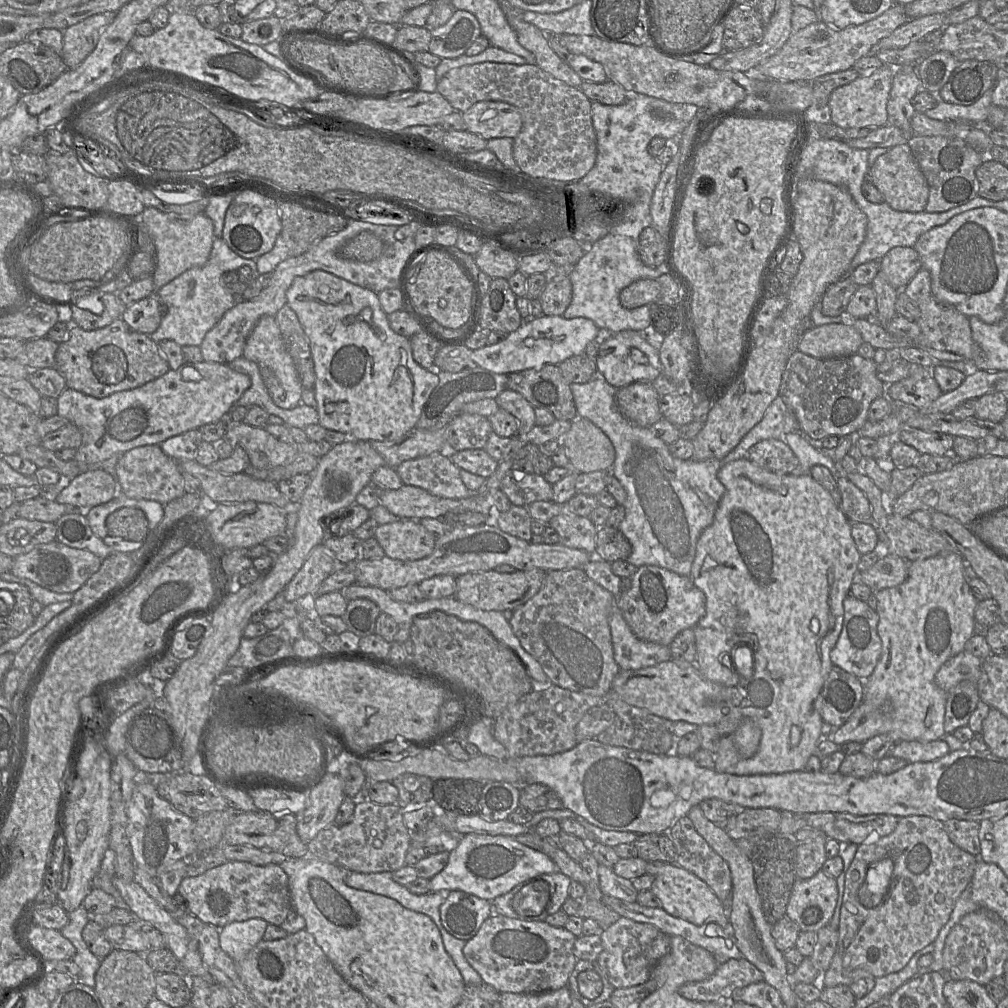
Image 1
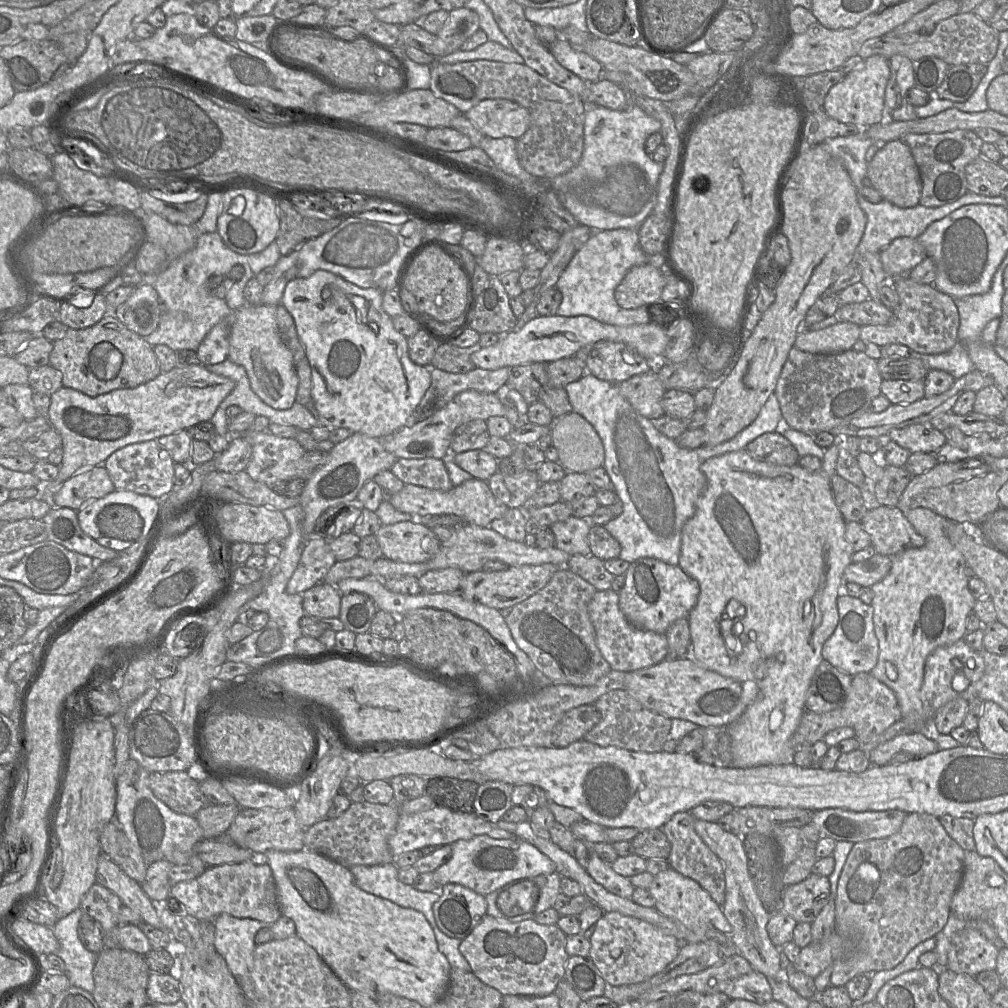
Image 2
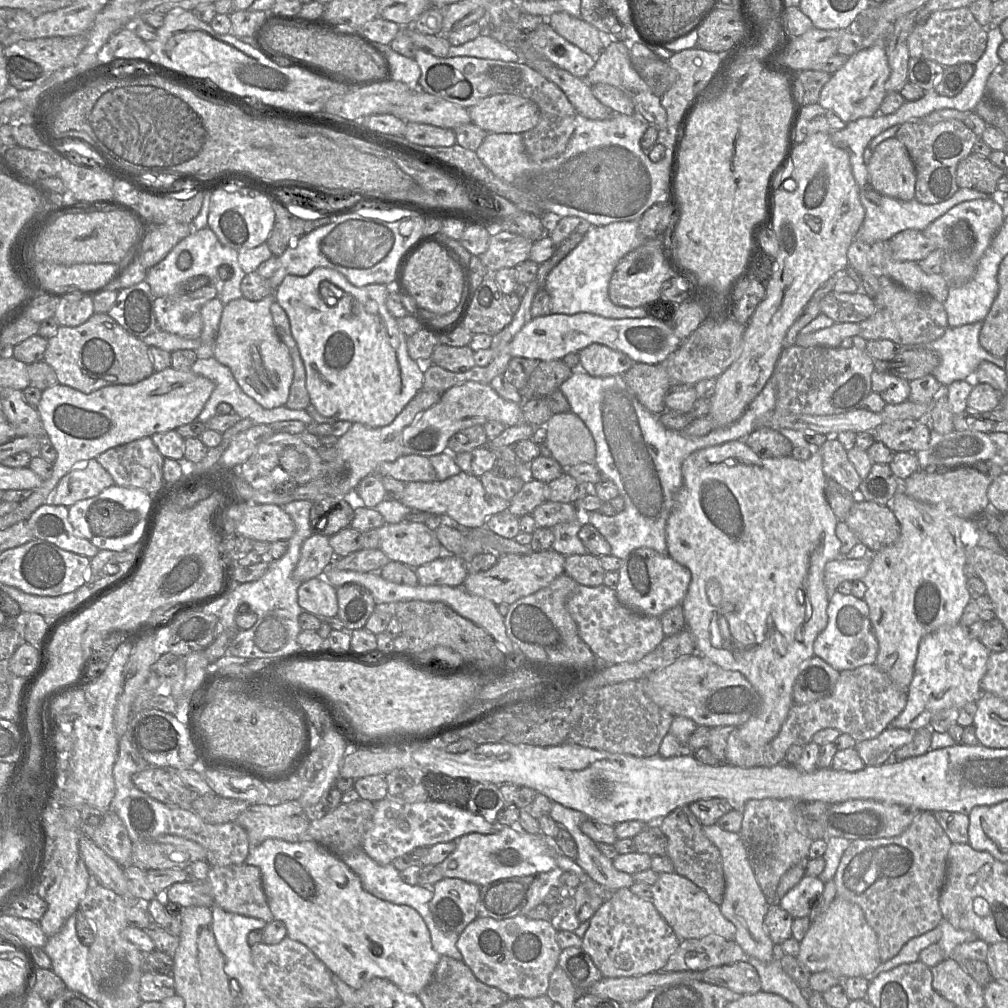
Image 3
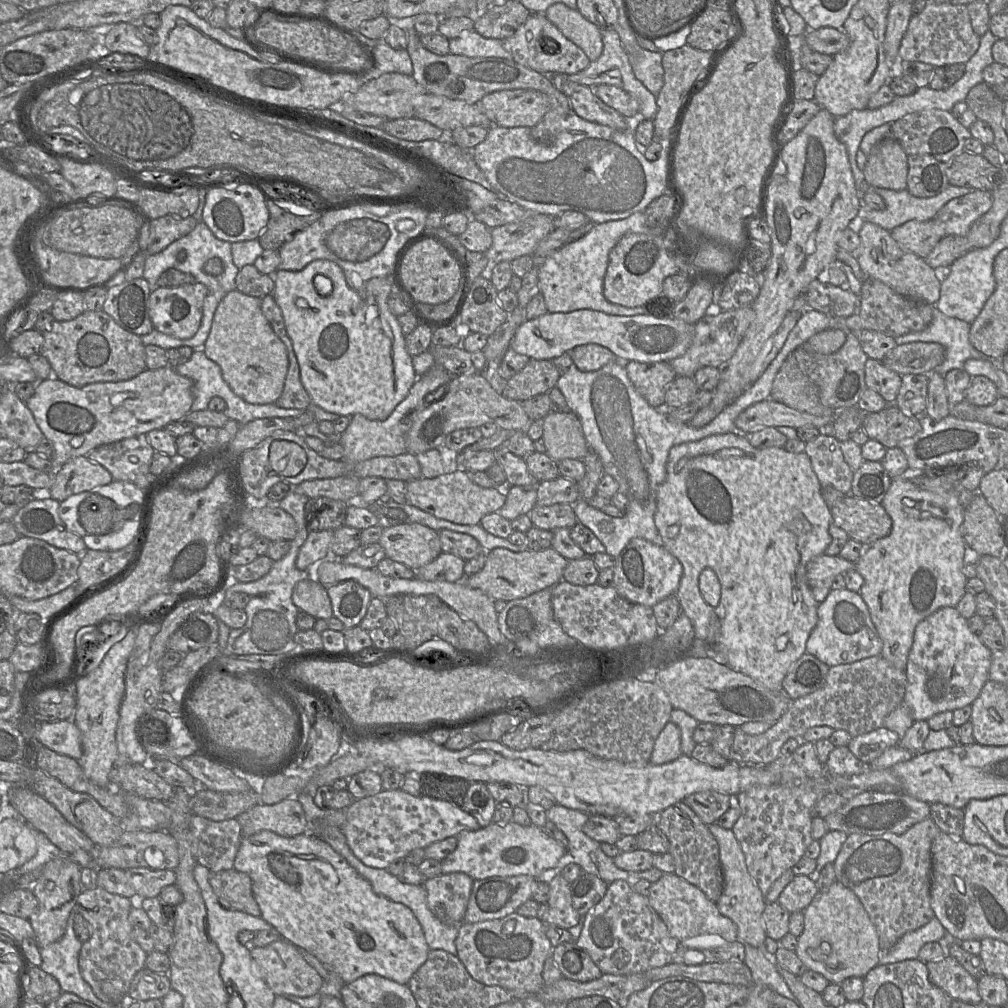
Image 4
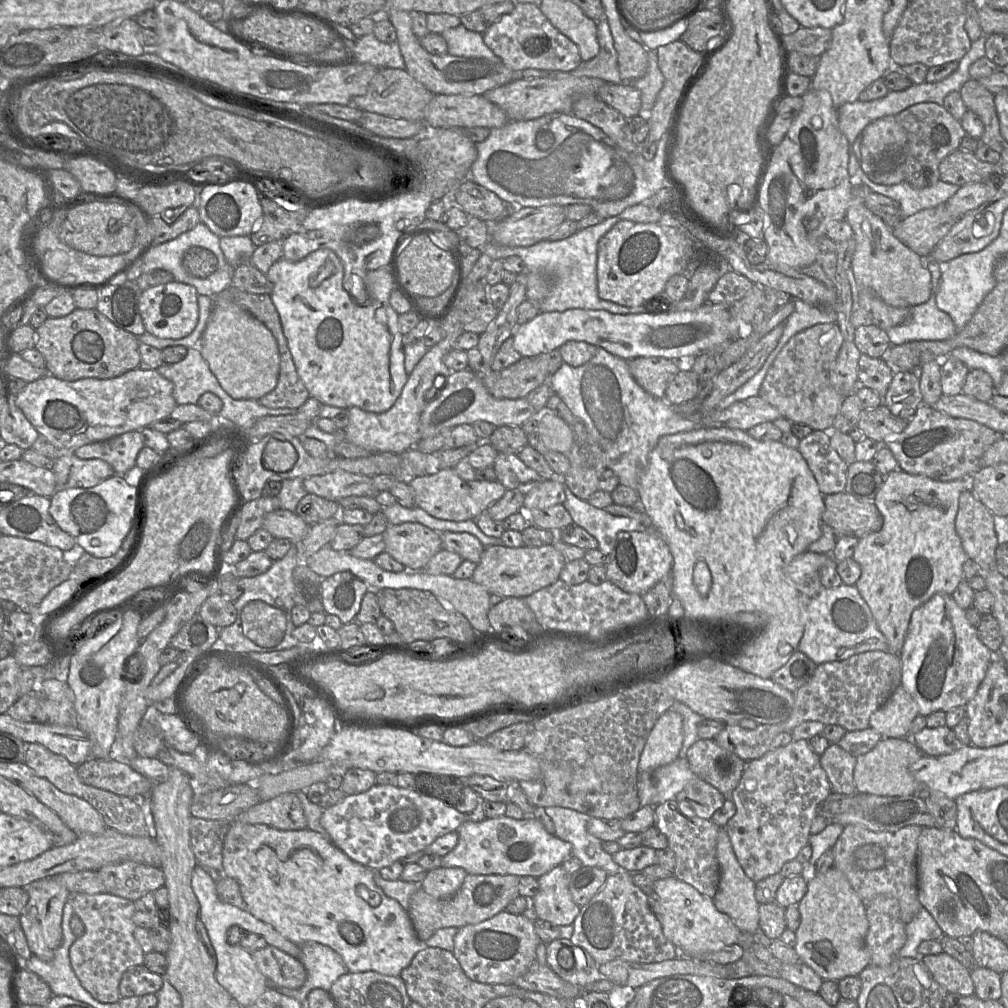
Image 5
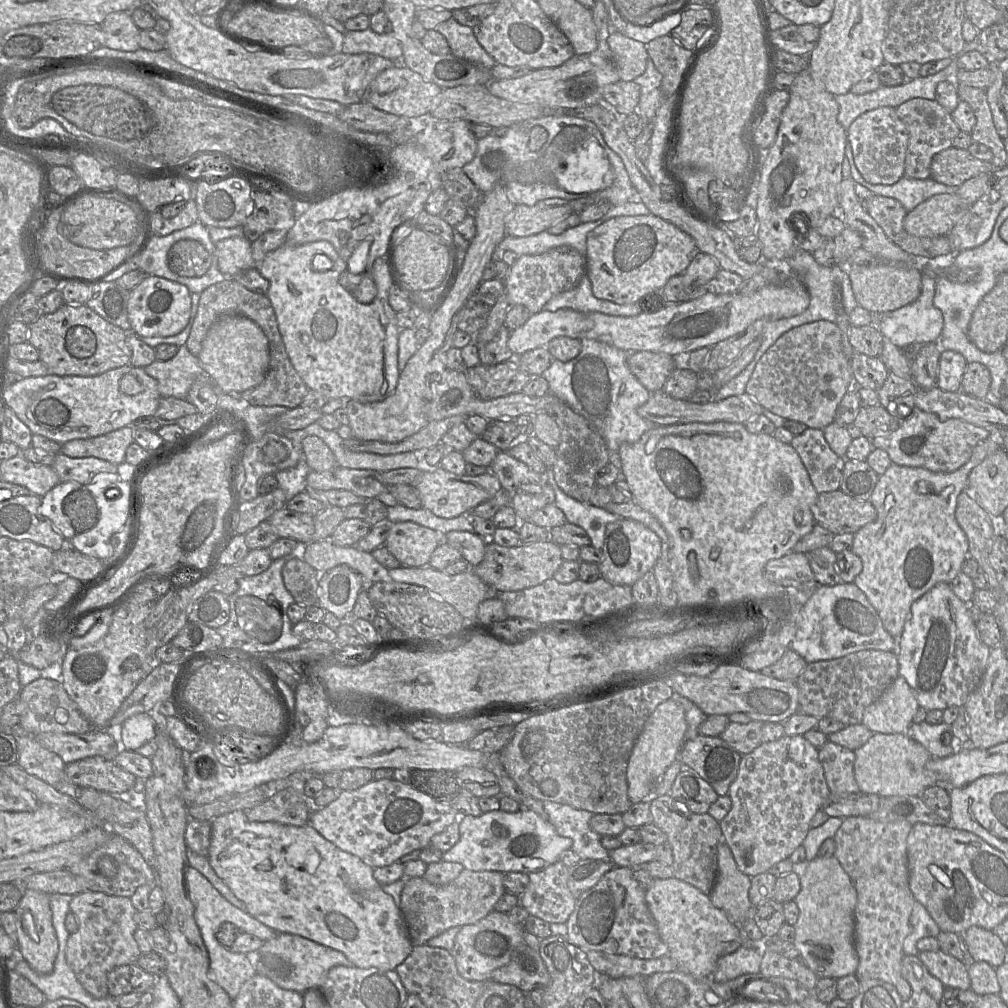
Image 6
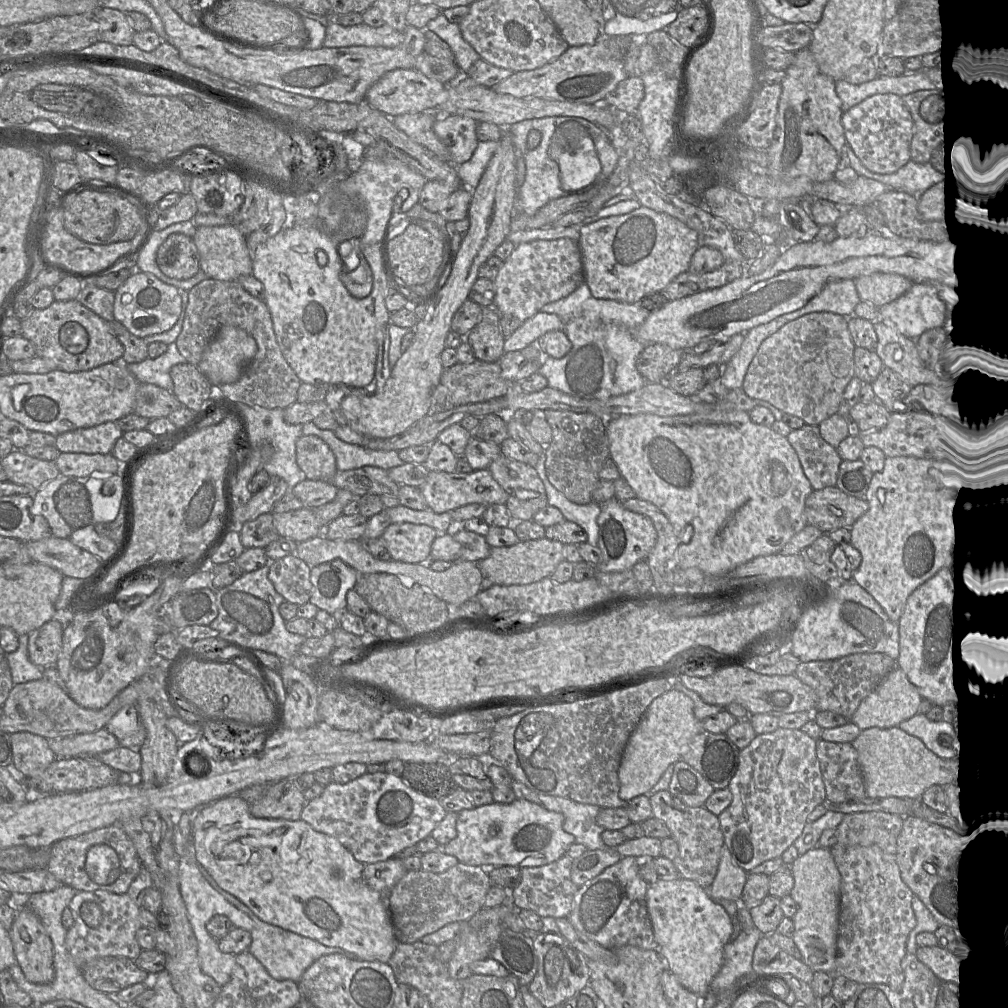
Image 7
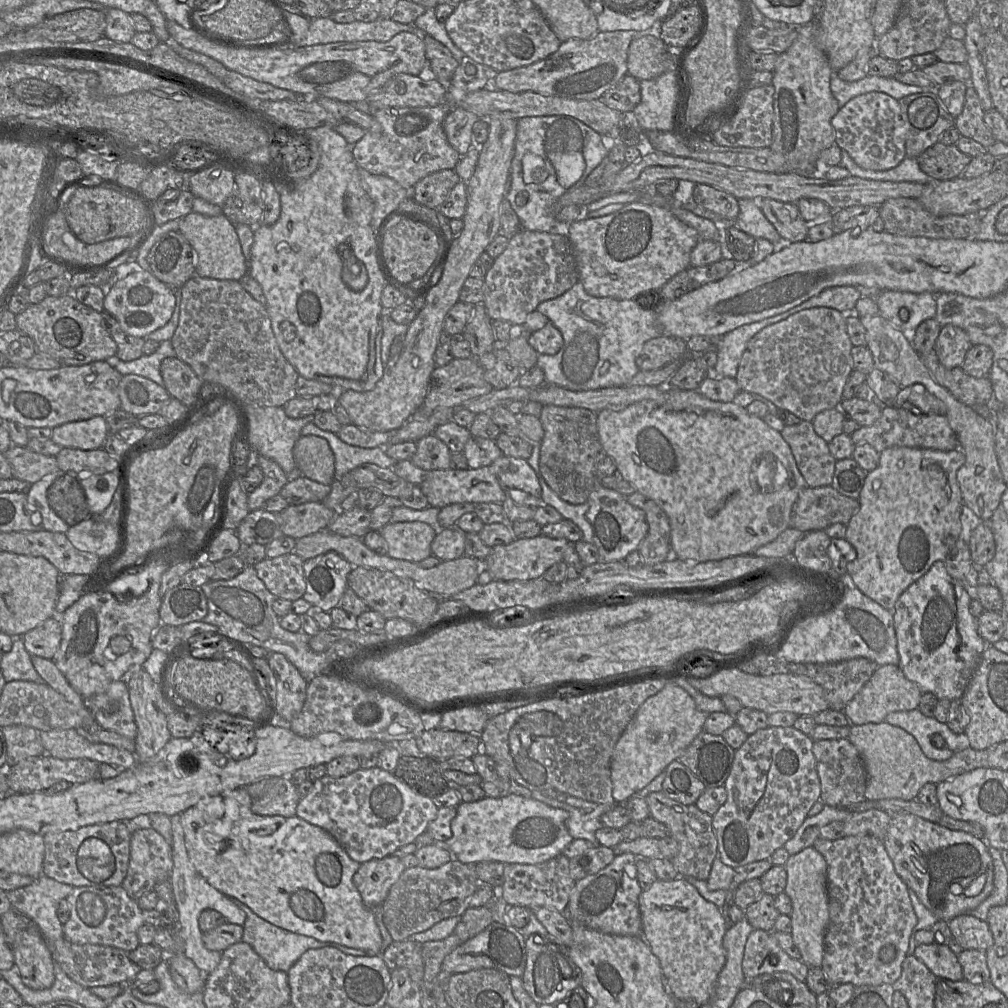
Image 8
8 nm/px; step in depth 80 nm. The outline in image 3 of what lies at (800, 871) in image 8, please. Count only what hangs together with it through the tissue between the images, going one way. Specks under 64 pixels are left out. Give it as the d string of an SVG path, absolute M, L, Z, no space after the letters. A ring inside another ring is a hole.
M839 896L823 913L811 919L810 927L799 943L797 958L811 973L826 971L841 981L851 977L869 977L882 963L876 933L867 923L862 909Z

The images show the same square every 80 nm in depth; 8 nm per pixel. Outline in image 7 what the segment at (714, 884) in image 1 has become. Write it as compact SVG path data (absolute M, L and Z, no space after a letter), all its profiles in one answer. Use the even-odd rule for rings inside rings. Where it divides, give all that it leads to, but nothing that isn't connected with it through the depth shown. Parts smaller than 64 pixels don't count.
M662 790L649 796L653 817L661 820L670 830L670 837L679 849L673 859L680 876L692 880L706 889L711 886L717 874L724 845L718 816L703 807L689 807L678 801L668 790Z

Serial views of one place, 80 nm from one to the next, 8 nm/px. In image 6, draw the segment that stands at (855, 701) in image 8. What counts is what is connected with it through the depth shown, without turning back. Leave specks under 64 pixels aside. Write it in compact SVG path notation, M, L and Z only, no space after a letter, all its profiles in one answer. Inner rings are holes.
M899 675L882 695L867 706L862 723L874 733L904 733L919 708L913 689Z

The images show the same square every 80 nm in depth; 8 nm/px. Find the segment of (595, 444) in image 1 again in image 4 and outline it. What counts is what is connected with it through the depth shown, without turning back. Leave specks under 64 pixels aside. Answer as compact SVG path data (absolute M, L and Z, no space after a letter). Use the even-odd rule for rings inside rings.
M572 411L550 412L542 421L542 442L545 452L555 461L562 459L583 460L590 450L582 425Z

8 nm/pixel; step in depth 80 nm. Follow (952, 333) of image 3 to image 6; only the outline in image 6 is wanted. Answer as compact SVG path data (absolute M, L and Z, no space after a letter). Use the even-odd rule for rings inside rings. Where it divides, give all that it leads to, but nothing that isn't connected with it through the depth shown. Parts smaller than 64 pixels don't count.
M925 267L922 271L921 293L914 302L884 314L874 314L877 316L876 325L879 327L884 338L902 349L913 343L938 342L943 330L943 314L934 305L938 275L934 275L932 269L928 267Z

